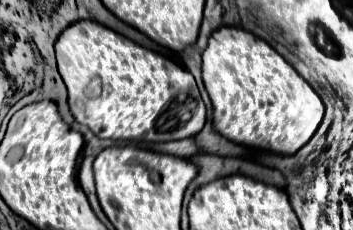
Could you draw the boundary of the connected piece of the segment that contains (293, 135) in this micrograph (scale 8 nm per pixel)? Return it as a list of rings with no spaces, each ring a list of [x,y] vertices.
[[[223,26],[211,34],[209,46],[203,52],[203,82],[213,102],[213,124],[217,132],[243,146],[291,156],[311,140],[325,114],[319,94],[295,72],[295,68],[265,40],[241,28]]]

